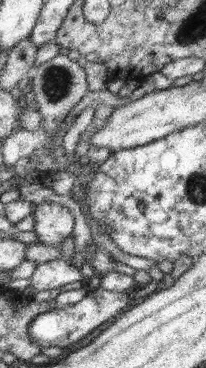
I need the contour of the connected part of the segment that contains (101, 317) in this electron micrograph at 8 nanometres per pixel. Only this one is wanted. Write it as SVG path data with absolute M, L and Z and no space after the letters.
M97 288L96 291L88 291L78 303L67 305L63 308L54 308L52 311L42 312L32 319L28 326L28 334L32 341L42 347L70 347L96 331L98 327L110 323L120 314L128 310L132 303L132 297L129 293L120 291L107 291L106 289Z

